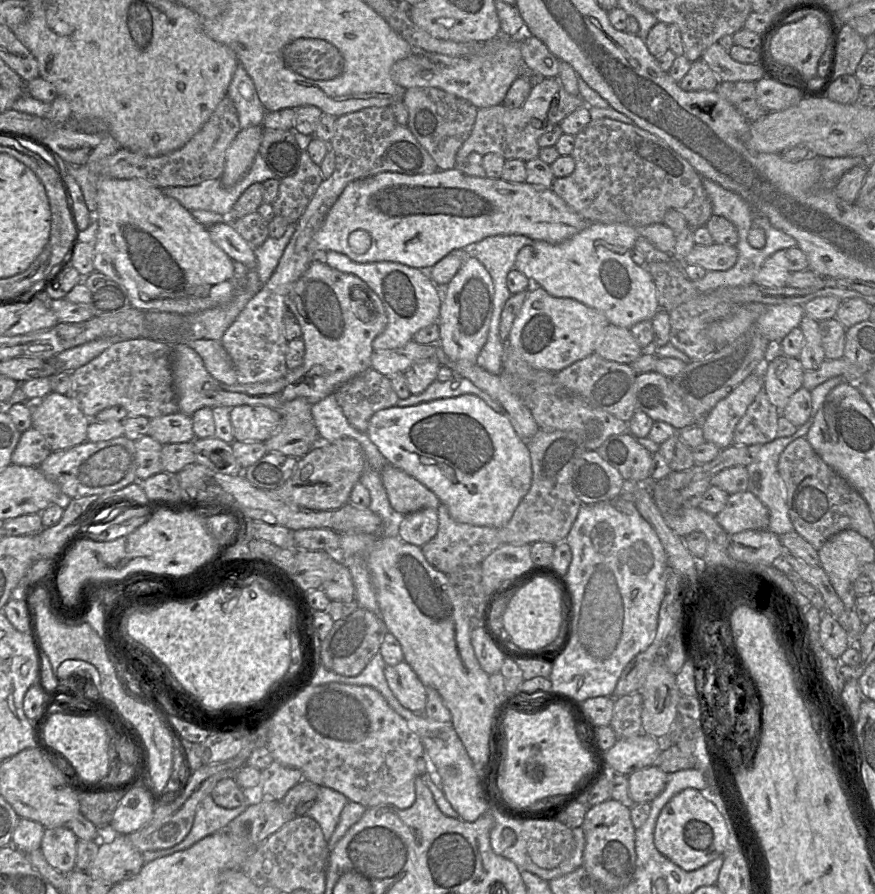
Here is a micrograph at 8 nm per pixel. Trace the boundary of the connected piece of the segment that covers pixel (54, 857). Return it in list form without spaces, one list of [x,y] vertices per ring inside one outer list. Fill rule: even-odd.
[[[67,826],[46,828],[40,850],[48,864],[68,874],[76,869],[77,843],[77,836]]]

